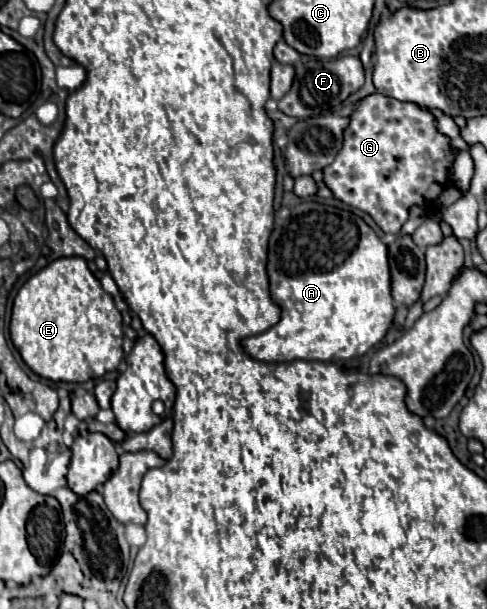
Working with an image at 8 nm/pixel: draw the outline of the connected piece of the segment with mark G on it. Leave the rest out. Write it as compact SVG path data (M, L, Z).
M370 94L352 114L342 152L338 152L334 164L324 168L324 182L338 200L368 212L384 232L398 232L408 218L410 206L434 206L436 196L448 182L448 170L454 156L456 154L450 150L450 140L436 132L436 122L430 112L410 102L400 102L382 94Z

